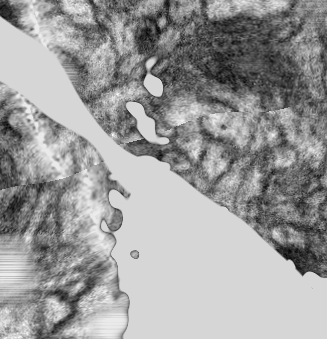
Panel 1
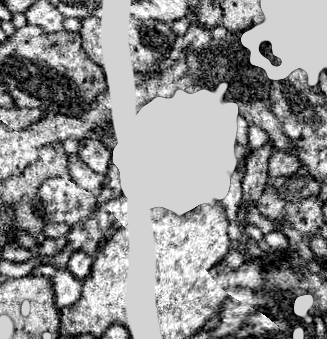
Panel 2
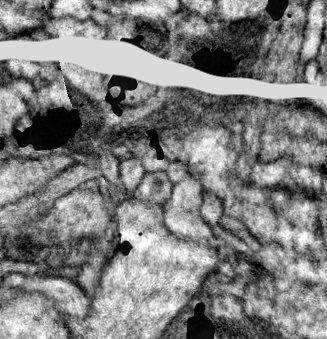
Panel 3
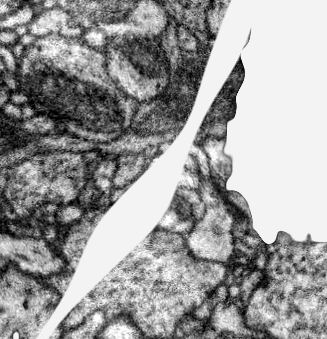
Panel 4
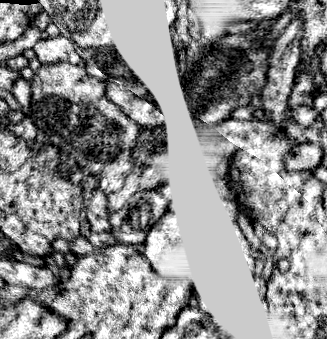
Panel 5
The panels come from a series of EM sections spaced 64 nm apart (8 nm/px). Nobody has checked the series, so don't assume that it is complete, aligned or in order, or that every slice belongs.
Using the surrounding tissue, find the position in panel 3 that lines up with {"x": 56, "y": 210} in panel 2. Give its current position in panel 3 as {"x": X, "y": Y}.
{"x": 68, "y": 223}

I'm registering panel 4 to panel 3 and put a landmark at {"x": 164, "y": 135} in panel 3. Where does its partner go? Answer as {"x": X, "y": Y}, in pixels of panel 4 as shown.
{"x": 166, "y": 132}

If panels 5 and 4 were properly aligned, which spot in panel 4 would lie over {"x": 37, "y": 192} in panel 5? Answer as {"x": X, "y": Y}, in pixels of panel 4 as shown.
{"x": 46, "y": 159}

